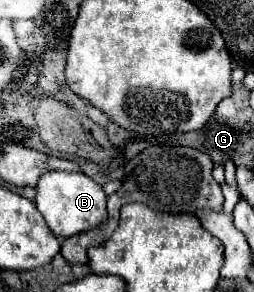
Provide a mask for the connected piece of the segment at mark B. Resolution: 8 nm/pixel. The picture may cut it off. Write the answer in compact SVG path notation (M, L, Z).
M47 171L35 185L35 205L41 211L45 223L57 237L71 237L89 231L107 219L107 195L91 177L73 171Z

